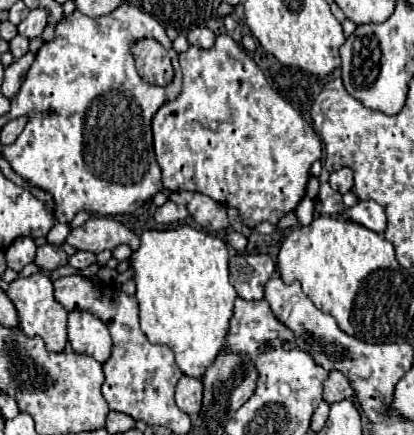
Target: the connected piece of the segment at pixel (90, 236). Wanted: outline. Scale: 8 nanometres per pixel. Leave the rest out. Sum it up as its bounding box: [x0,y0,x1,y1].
[66,217,140,253]

